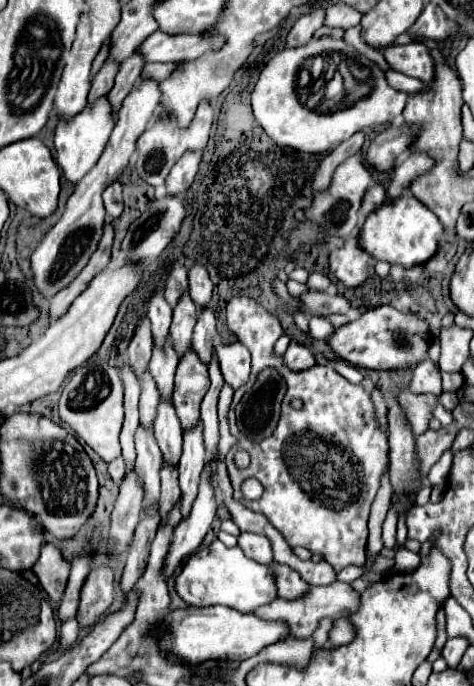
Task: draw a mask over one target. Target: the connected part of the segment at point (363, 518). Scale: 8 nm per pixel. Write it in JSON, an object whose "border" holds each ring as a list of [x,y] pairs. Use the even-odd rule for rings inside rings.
{"border":[[[244,295],[232,297],[226,307],[226,317],[228,329],[252,355],[250,383],[254,383],[258,375],[258,365],[274,365],[288,385],[278,427],[272,437],[260,443],[252,443],[250,439],[244,439],[240,431],[236,431],[230,407],[230,433],[238,439],[238,443],[234,443],[226,455],[234,499],[244,503],[248,509],[266,515],[268,521],[288,541],[288,545],[302,545],[314,555],[320,553],[336,573],[348,565],[362,565],[366,561],[366,523],[370,505],[388,467],[388,437],[374,419],[376,411],[368,391],[362,385],[352,385],[340,373],[324,365],[314,365],[300,373],[288,371],[280,357],[272,357],[272,347],[284,333],[280,321],[254,299]],[[292,399],[302,399],[304,407],[300,411],[292,409]],[[240,449],[250,453],[250,467],[244,471],[240,471],[232,459]],[[344,459],[348,459],[354,467],[358,461],[362,467],[362,479],[348,477],[348,473],[344,473]],[[248,477],[258,479],[264,487],[264,493],[258,501],[244,501],[240,493],[240,485]],[[336,489],[354,493],[354,503],[334,503]]]}

